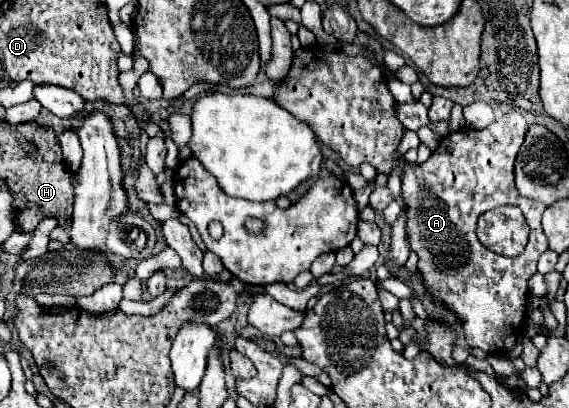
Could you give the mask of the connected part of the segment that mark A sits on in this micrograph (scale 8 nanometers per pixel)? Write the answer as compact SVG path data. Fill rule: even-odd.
M511 111L511 113L503 115L501 119L495 119L487 129L481 129L481 131L477 131L477 129L469 129L469 131L467 131L467 129L461 129L461 131L457 131L457 133L447 135L445 139L441 139L441 143L439 143L435 155L431 155L423 165L403 163L403 199L405 199L405 205L407 205L407 231L409 231L409 245L411 245L411 251L415 251L415 253L419 255L417 269L421 271L421 275L423 275L423 279L425 279L425 283L427 283L427 289L435 295L435 301L441 303L441 305L445 305L445 307L449 307L453 313L459 315L459 319L463 321L463 329L465 329L465 335L467 335L467 343L469 343L471 347L483 349L483 351L489 353L489 355L491 355L491 353L503 353L503 349L505 349L505 345L503 345L505 339L507 339L509 335L515 335L515 333L521 331L521 327L523 327L523 323L525 323L525 317L527 317L527 307L525 307L525 299L527 299L527 279L529 279L533 273L537 273L537 259L539 259L539 255L541 255L543 251L547 251L547 237L545 237L545 233L543 233L543 229L541 229L541 215L543 215L543 211L545 211L545 205L539 203L539 201L521 197L519 191L517 191L517 187L515 187L515 171L513 171L513 165L515 165L519 147L521 147L521 143L523 143L523 139L525 139L525 131L527 131L527 121L525 121L525 117L523 117L521 113L517 113L517 111ZM501 205L515 205L515 207L519 207L519 209L523 211L525 219L527 219L529 229L531 229L531 233L529 233L529 243L527 243L523 255L519 255L519 257L515 257L515 259L511 259L511 257L499 257L497 253L493 253L493 251L489 251L487 247L483 247L483 245L479 243L477 235L475 235L477 217L479 217L481 213L485 213L487 209L495 209L495 207L501 207Z

